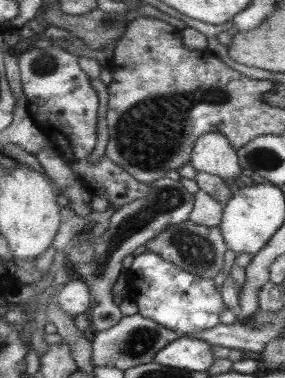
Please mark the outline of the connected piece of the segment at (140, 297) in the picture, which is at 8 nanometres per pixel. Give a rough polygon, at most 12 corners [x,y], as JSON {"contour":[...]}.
{"contour":[[148,251],[132,259],[125,298],[184,337],[220,323],[212,279]]}

